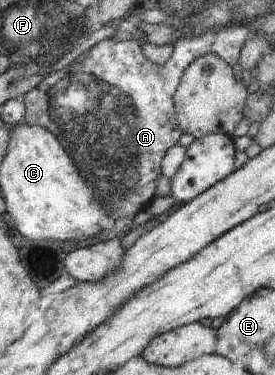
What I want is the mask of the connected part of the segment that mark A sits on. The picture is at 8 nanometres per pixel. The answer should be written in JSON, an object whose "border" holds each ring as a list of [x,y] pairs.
{"border":[[[234,25],[210,30],[192,38],[178,38],[173,44],[172,56],[162,66],[151,62],[138,42],[102,40],[80,54],[69,66],[47,75],[22,98],[26,107],[24,122],[46,128],[60,142],[64,152],[78,168],[78,174],[82,176],[86,186],[94,188],[96,200],[100,206],[104,206],[106,216],[110,216],[114,222],[123,217],[134,218],[140,211],[148,209],[156,197],[163,156],[170,148],[179,145],[183,135],[176,120],[174,94],[186,68],[204,54],[216,54],[233,67],[238,63],[242,46],[259,35],[259,32],[248,30],[246,26]]]}

